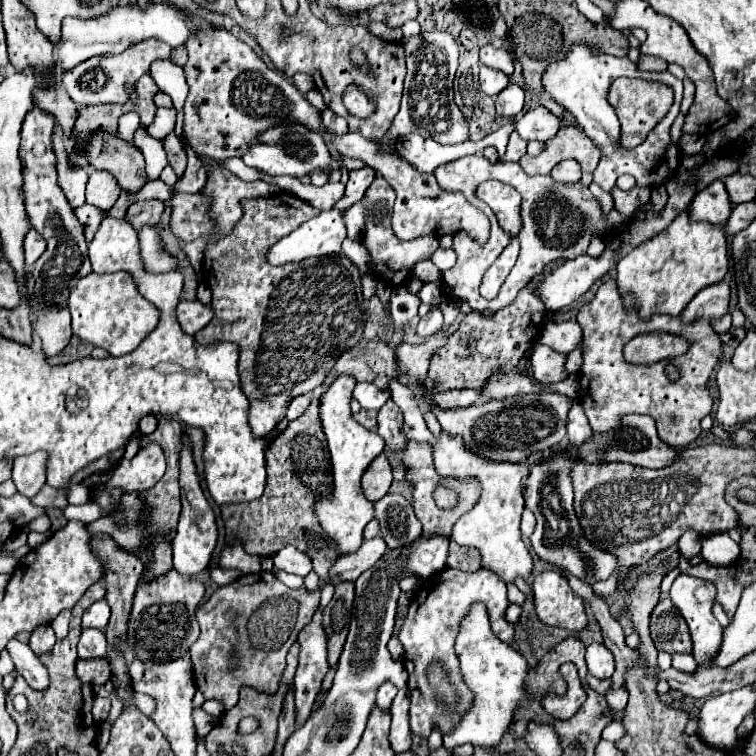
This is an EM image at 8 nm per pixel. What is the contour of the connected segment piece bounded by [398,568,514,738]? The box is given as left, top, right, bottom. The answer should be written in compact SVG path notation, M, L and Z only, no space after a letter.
M446 568L440 574L428 578L422 588L416 592L410 610L404 618L404 626L398 634L402 646L404 646L404 668L408 672L408 692L410 692L410 728L412 734L420 736L420 738L428 738L432 734L434 728L440 730L442 736L446 736L448 732L452 732L456 726L454 722L444 724L436 722L438 716L438 706L436 706L436 692L430 688L430 684L426 684L426 668L430 664L430 660L444 660L444 666L448 668L452 680L464 684L462 674L460 674L460 660L454 652L454 642L456 636L460 632L460 622L466 616L466 612L472 608L472 604L482 602L486 604L486 612L488 612L488 620L490 626L494 630L494 634L506 642L512 644L514 640L514 624L510 624L506 620L506 608L510 606L508 598L506 598L506 580L502 580L498 574L490 572L490 570L478 570L478 572L462 572L458 568Z

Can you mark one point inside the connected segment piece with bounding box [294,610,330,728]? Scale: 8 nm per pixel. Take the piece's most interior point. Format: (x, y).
(313, 666)

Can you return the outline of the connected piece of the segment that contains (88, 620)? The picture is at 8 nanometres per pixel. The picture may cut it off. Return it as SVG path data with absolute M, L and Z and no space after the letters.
M106 600L94 602L82 616L82 628L98 628L104 630L110 618L110 606Z

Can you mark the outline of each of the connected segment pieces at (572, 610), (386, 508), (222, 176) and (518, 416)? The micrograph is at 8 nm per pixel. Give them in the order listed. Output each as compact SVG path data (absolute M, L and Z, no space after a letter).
M546 570L534 576L532 592L536 616L540 622L568 628L572 632L578 632L586 626L588 618L584 612L584 600L578 600L562 572Z
M388 492L374 502L374 518L380 522L382 538L388 548L408 546L422 534L422 524L414 514L412 502L402 494Z
M214 170L208 174L208 182L204 186L210 196L214 196L212 204L212 216L218 222L218 230L222 234L230 232L232 224L238 222L242 216L240 210L240 200L242 198L252 198L252 196L272 196L274 192L280 192L276 184L268 182L244 182L236 178L228 170Z
M538 392L538 394L520 394L504 400L488 400L480 406L442 410L432 406L442 430L450 436L460 436L464 446L494 462L524 462L530 454L542 452L560 444L566 438L566 420L574 404L574 398Z

